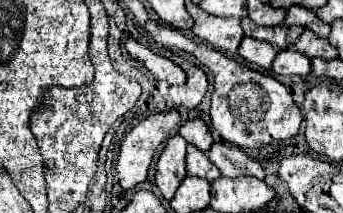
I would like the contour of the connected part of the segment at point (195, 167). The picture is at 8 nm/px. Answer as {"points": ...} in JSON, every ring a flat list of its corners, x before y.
{"points":[[188,146,186,170,190,176,198,176,198,178,204,178,208,182,220,178,220,170,208,160,208,156,204,152,200,152,198,148,192,148,192,146]]}

